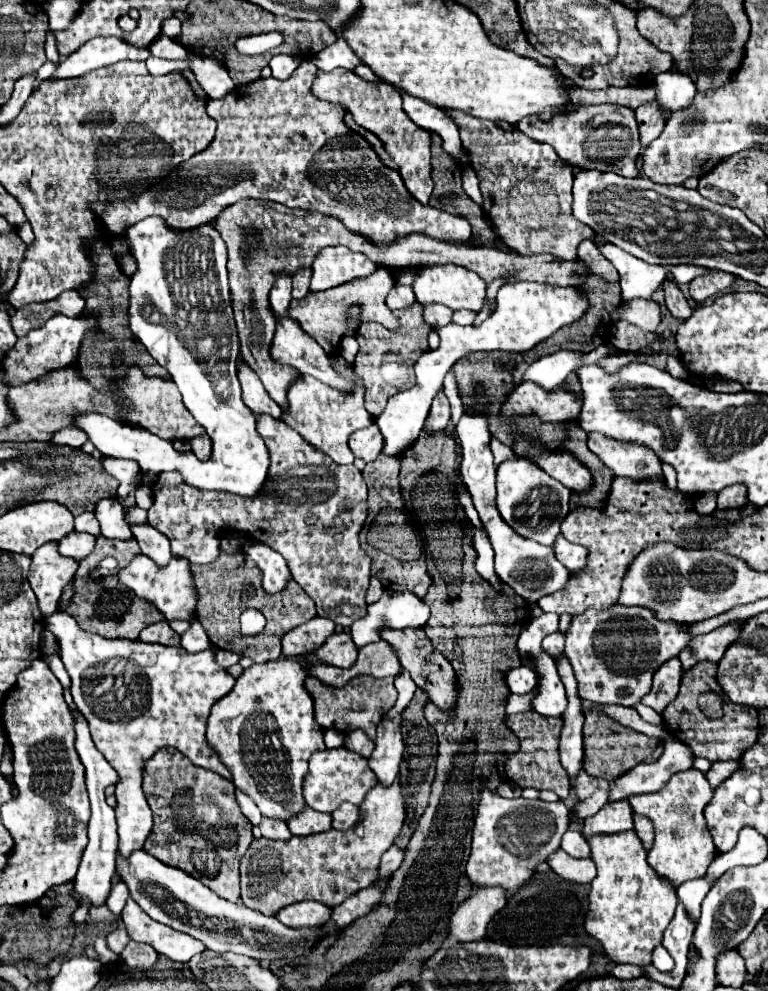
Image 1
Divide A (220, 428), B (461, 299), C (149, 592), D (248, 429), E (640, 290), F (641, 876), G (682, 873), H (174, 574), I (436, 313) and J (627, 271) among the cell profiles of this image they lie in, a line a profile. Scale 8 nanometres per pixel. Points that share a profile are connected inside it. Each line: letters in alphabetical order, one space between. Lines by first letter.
A D
B
C H
E J
F
G
I

